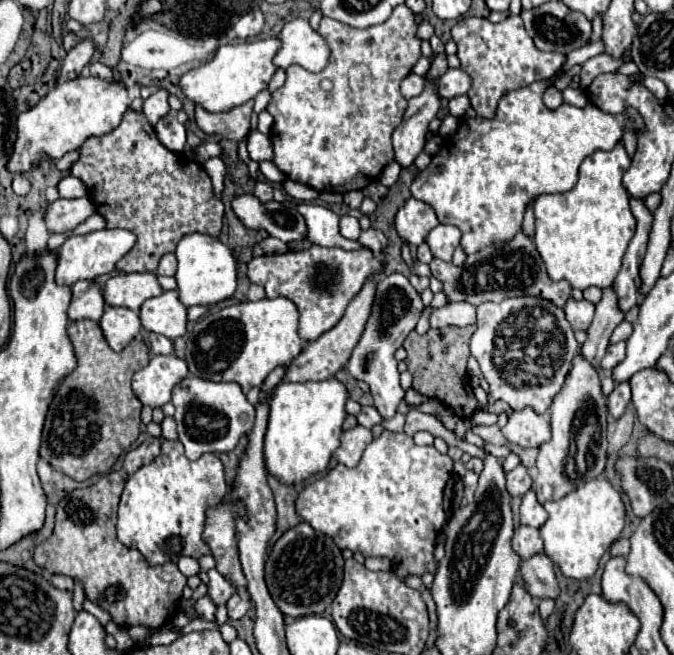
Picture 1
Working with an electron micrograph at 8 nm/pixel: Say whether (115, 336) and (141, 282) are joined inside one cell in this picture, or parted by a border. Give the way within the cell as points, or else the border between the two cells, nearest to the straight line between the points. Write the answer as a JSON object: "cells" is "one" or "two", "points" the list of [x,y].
{"cells":"two","points":[[105,306],[125,307],[128,309],[132,309],[132,311],[139,312]]}

